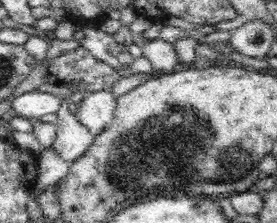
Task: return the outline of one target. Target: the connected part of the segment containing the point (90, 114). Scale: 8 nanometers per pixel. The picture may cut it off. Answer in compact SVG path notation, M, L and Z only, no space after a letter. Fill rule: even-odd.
M111 90L86 93L75 115L95 137L111 123L117 109L117 99Z

